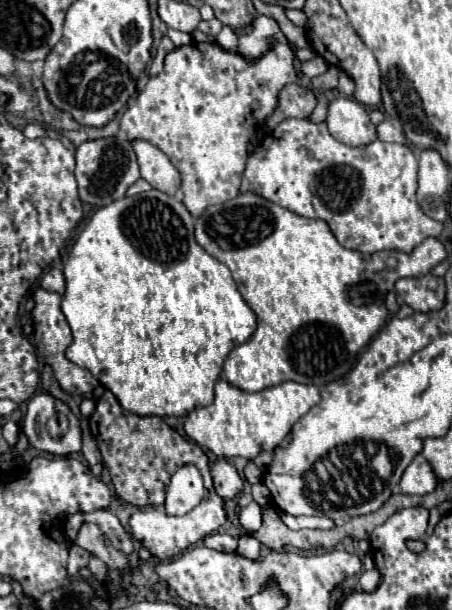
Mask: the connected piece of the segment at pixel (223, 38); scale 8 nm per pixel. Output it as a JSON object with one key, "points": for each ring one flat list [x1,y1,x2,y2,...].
{"points":[[225,25,221,29,221,33,215,37,215,41,227,51,237,51,237,35,235,35,235,29,229,25]]}

